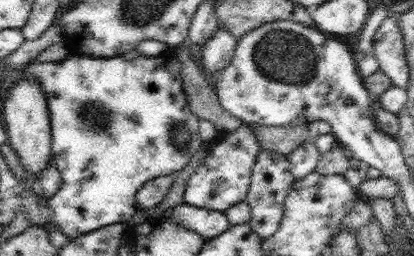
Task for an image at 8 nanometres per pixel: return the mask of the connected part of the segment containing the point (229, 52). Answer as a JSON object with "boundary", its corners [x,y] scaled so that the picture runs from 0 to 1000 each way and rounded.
{"boundary":[[[529,105],[486,184],[490,199],[483,242],[507,316],[524,313],[524,289],[553,254],[568,215],[572,164],[575,152],[548,109]]]}

